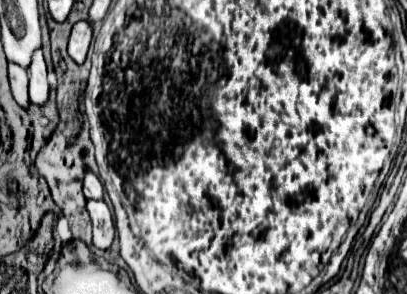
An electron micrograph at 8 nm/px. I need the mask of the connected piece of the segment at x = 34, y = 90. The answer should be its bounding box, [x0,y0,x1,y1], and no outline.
[29,50,49,106]

